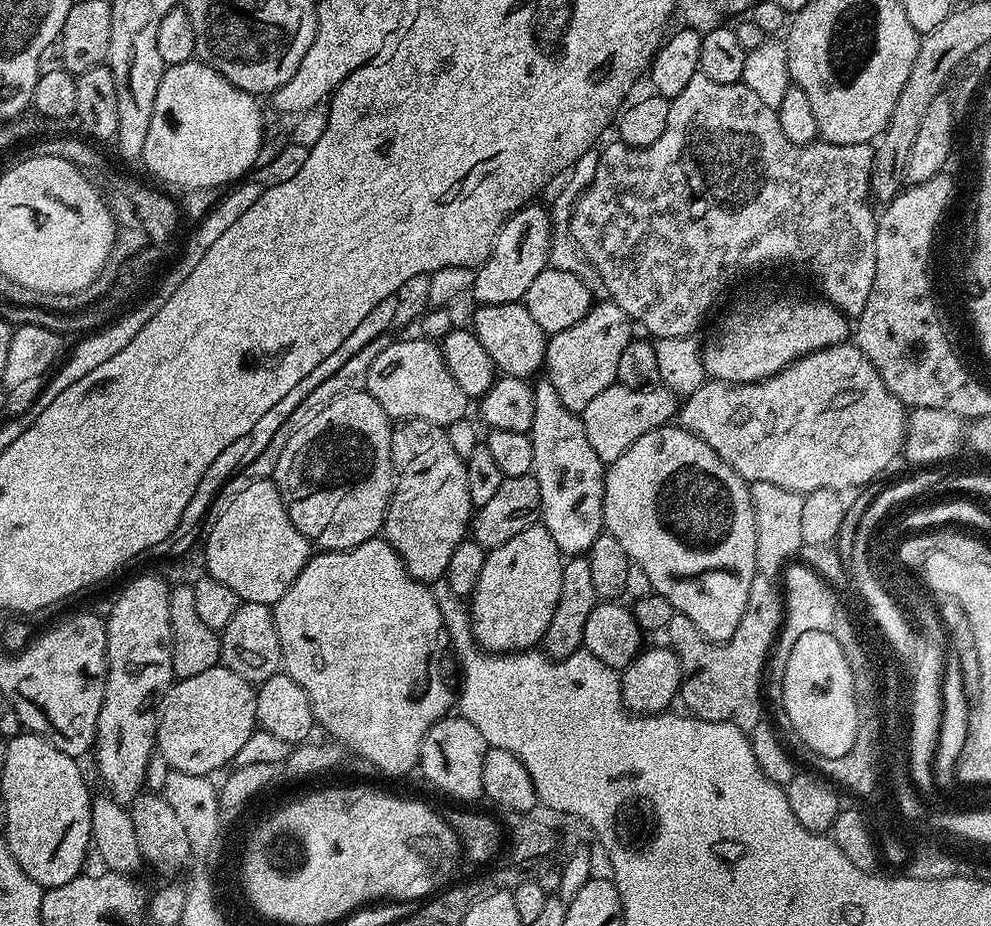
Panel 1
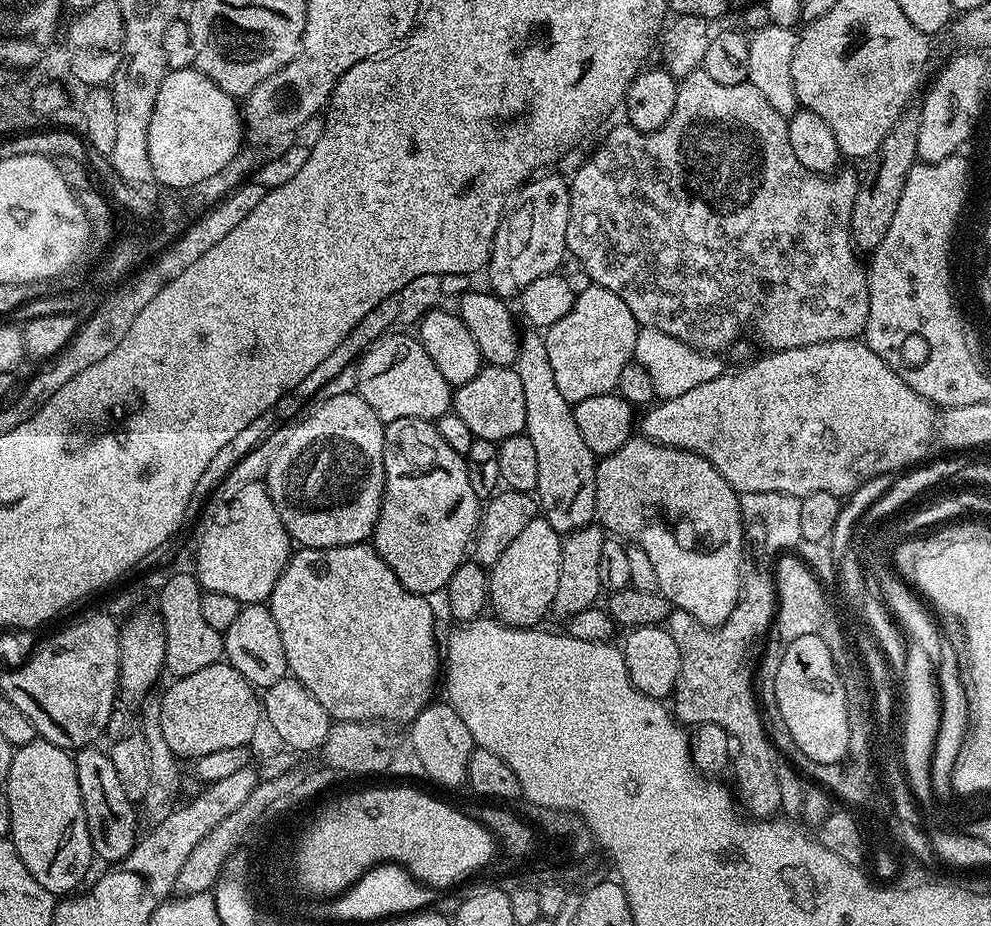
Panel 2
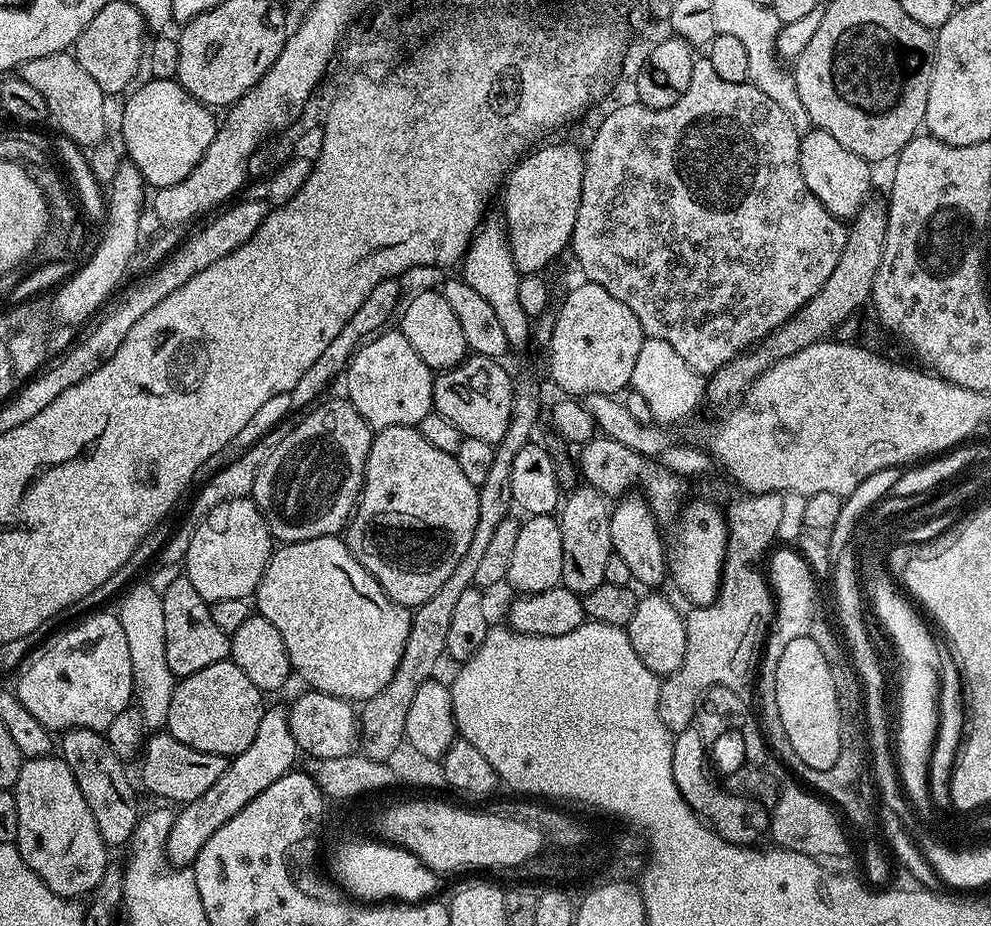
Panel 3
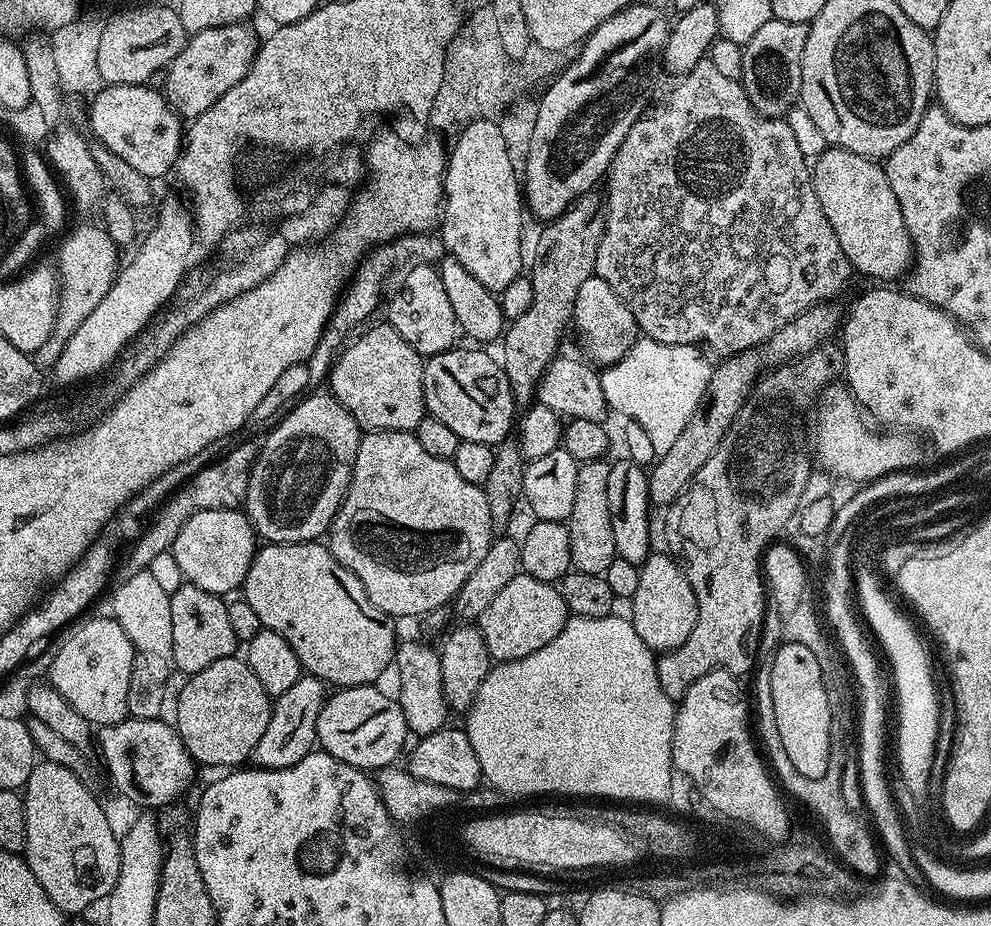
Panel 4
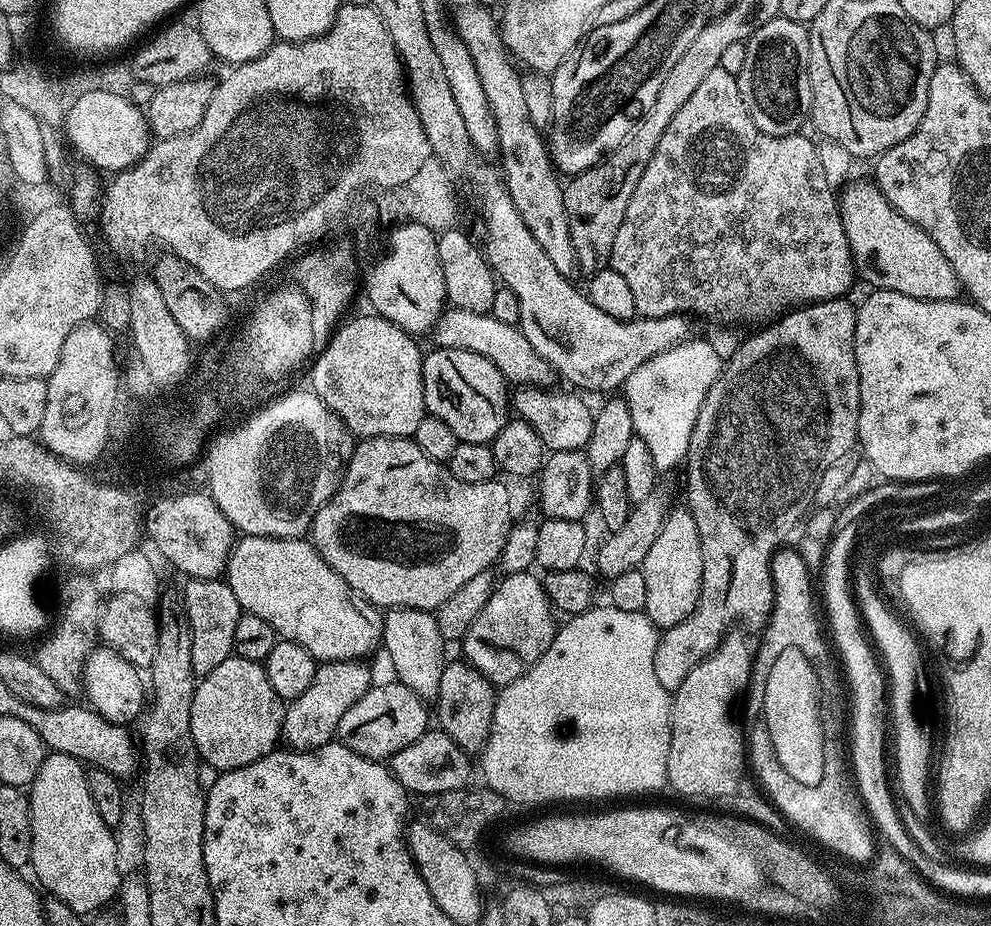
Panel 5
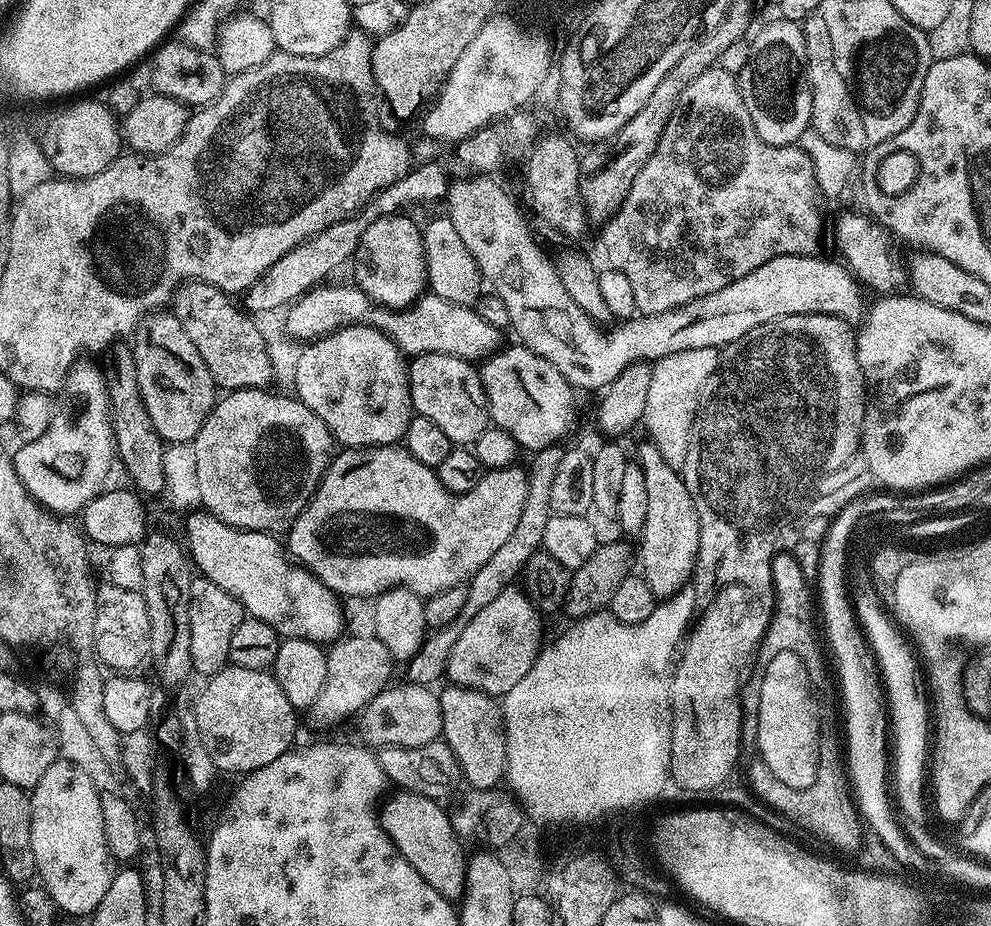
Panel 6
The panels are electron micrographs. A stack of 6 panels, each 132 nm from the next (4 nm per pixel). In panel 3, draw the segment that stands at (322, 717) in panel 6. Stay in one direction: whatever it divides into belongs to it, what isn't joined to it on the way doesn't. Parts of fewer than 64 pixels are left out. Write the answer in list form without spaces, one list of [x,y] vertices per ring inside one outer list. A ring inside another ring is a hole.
[[[265,707],[262,722],[258,722],[258,734],[254,742],[250,742],[250,746],[246,746],[246,750],[242,750],[237,756],[231,757],[226,774],[222,774],[222,778],[218,778],[218,782],[214,782],[214,786],[210,786],[206,794],[189,800],[179,809],[176,821],[167,829],[167,840],[164,844],[167,863],[172,866],[195,865],[210,834],[214,834],[218,826],[230,822],[230,818],[234,818],[234,814],[238,814],[238,810],[242,810],[246,802],[258,798],[258,794],[262,794],[266,786],[274,786],[278,778],[293,771],[295,764],[292,763],[296,756],[298,757],[298,749],[294,734],[290,730],[287,711],[283,707]]]

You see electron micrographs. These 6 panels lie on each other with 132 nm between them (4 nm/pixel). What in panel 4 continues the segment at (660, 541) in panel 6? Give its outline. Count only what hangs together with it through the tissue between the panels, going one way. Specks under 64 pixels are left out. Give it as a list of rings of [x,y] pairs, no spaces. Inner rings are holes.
[[[649,555],[639,565],[638,590],[634,590],[630,601],[630,619],[634,630],[638,630],[638,638],[642,638],[653,653],[663,654],[673,652],[690,638],[690,630],[694,630],[698,618],[698,602],[683,567],[671,555],[656,555]]]

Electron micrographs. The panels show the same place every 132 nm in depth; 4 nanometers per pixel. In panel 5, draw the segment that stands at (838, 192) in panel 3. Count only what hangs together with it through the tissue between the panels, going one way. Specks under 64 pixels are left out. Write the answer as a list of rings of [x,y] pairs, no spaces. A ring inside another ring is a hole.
[[[860,180],[857,184],[849,183],[839,193],[838,203],[840,206],[840,218],[842,230],[846,232],[846,242],[850,246],[852,263],[855,271],[865,280],[872,284],[876,290],[890,290],[898,294],[906,294],[910,298],[919,300],[954,300],[958,296],[958,281],[952,270],[952,264],[946,262],[946,254],[938,250],[938,246],[917,224],[910,222],[899,210],[885,198],[875,183]]]

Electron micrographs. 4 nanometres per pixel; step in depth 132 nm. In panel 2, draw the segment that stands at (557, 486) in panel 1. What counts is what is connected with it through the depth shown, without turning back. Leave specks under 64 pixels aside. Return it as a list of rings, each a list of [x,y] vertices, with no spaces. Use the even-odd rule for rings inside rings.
[[[528,330],[521,335],[520,349],[518,350],[518,358],[515,362],[515,370],[519,380],[522,381],[522,394],[526,398],[526,426],[524,432],[530,438],[530,442],[534,442],[534,450],[538,453],[538,486],[535,495],[538,497],[538,508],[542,513],[543,519],[550,522],[550,526],[554,526],[554,530],[561,534],[577,532],[580,528],[586,527],[597,519],[596,514],[596,466],[598,457],[590,450],[590,446],[586,446],[586,441],[582,439],[582,434],[578,430],[578,422],[574,422],[574,414],[572,413],[573,405],[569,404],[566,398],[562,398],[562,393],[558,391],[558,386],[554,383],[554,370],[550,367],[550,354],[546,354],[546,346],[544,345],[544,337],[539,331]]]

